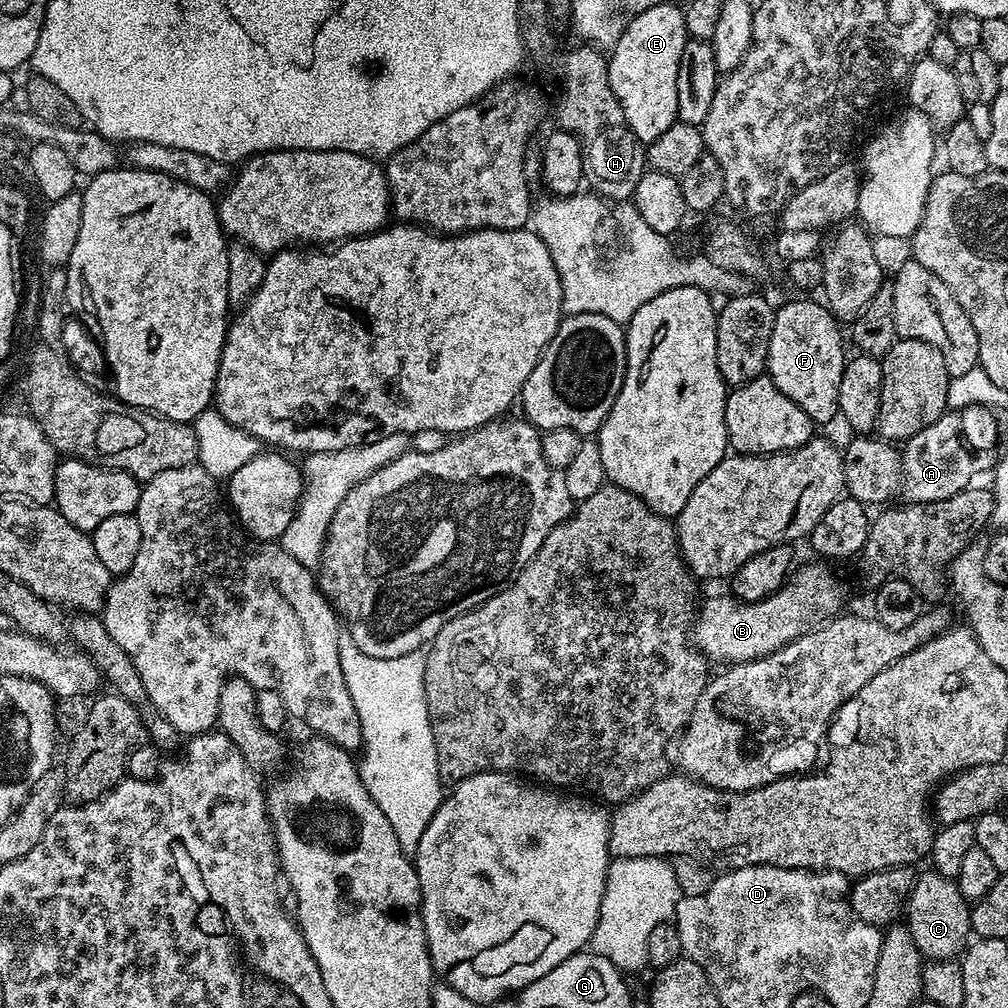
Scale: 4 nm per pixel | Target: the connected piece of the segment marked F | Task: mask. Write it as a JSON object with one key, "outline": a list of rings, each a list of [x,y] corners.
{"outline":[[[792,300],[781,308],[777,307],[775,314],[774,330],[770,334],[767,375],[771,376],[774,386],[778,386],[778,390],[782,390],[782,394],[793,400],[817,425],[837,419],[840,411],[840,404],[836,401],[838,386],[842,382],[846,363],[844,344],[840,341],[841,325],[823,303],[815,304],[812,300]]]}

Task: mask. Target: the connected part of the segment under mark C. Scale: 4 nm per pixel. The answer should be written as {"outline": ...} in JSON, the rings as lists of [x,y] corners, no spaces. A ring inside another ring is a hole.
{"outline":[[[934,870],[927,871],[917,875],[916,884],[908,895],[906,923],[921,956],[929,961],[950,960],[963,953],[973,935],[970,904],[962,898],[955,880],[942,878],[942,874]]]}

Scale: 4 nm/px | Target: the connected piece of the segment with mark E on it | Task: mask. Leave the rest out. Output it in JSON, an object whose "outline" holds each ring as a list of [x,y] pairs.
{"outline":[[[662,2],[658,6],[650,6],[650,10],[642,10],[631,17],[632,21],[623,25],[622,31],[611,45],[607,57],[610,90],[614,90],[614,98],[618,98],[622,114],[626,114],[626,122],[641,145],[653,144],[670,126],[678,120],[678,62],[682,62],[682,50],[690,39],[684,21],[684,9],[678,3]]]}

